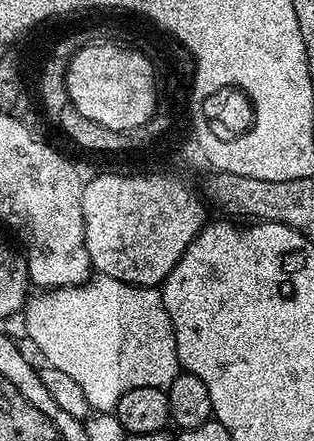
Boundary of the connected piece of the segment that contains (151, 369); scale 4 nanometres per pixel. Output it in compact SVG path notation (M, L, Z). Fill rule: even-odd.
M97 274L87 283L76 287L44 289L27 300L23 308L24 327L32 343L44 354L44 363L62 369L73 381L82 385L86 399L98 413L115 412L122 393L143 387L168 388L182 368L172 318L164 308L164 296L155 287L140 287L137 283L123 283L108 275Z

